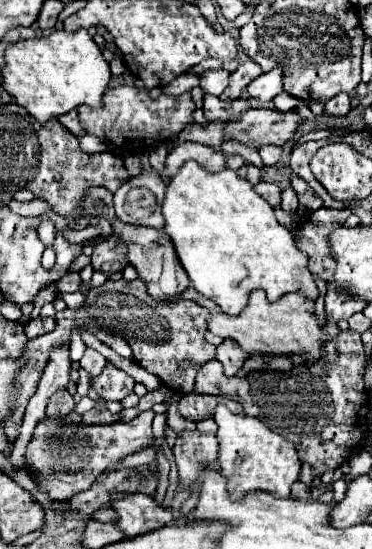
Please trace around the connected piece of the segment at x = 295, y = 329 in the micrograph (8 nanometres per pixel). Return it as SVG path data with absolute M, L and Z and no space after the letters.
M257 289L249 293L247 307L239 313L239 317L227 315L223 311L209 311L207 329L223 339L233 339L247 353L299 353L305 355L307 363L321 357L321 345L327 341L321 325L315 319L315 303L307 301L299 293L285 293L275 303L265 297L265 291Z

